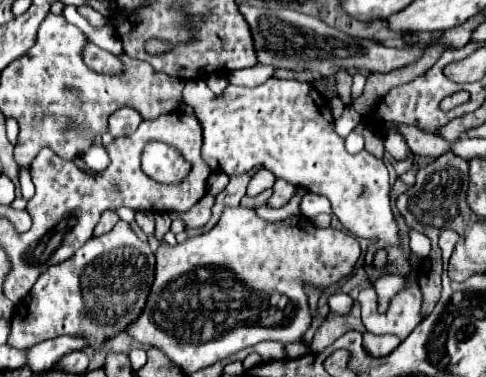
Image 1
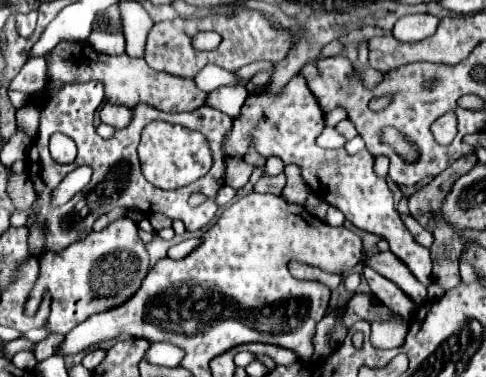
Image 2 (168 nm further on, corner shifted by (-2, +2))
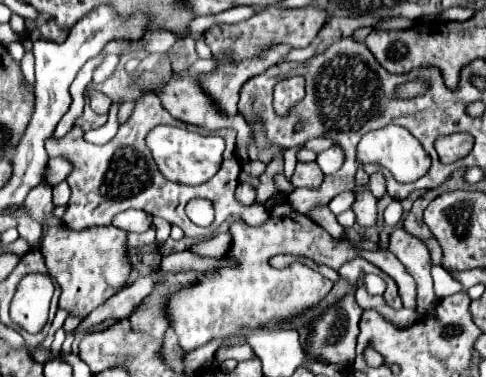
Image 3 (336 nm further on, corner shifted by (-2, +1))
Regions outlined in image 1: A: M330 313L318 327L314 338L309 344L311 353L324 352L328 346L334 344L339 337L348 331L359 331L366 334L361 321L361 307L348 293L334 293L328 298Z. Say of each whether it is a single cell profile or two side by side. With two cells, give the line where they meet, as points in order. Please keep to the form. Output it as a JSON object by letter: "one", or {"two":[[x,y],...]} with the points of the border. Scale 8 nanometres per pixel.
{"A":{"two":[[355,303],[345,314],[330,312]]}}

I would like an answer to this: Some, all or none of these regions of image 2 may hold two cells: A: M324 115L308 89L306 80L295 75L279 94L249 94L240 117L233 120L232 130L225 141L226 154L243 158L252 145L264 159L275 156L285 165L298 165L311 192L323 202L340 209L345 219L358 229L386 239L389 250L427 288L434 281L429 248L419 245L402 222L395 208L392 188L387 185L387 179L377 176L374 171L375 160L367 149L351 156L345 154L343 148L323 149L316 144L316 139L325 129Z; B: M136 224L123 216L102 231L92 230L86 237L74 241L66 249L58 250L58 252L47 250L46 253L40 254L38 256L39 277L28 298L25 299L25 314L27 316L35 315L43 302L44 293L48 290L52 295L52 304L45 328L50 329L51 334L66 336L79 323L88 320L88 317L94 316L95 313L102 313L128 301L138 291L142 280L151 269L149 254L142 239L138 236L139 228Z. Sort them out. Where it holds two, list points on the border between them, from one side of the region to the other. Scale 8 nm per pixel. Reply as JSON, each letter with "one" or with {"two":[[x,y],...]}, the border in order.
{"A":"one","B":"one"}

